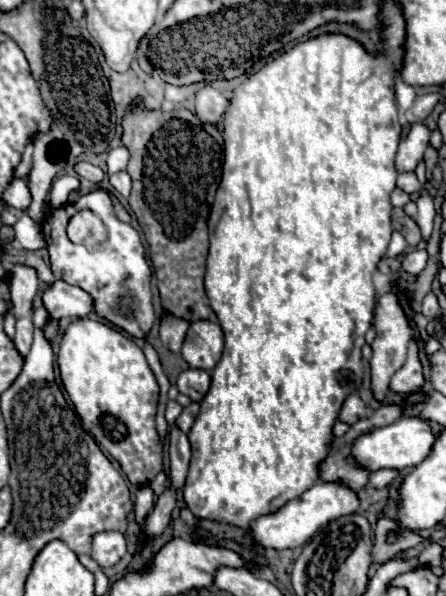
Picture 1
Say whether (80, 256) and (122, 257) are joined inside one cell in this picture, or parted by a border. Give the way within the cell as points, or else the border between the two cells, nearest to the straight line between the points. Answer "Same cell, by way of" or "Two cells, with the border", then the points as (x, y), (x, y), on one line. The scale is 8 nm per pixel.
Same cell, by way of (101, 263)

